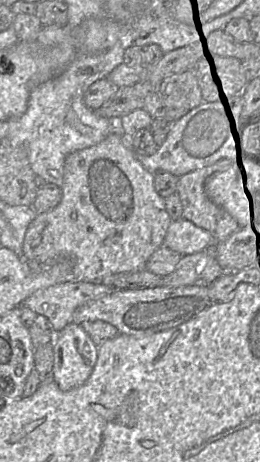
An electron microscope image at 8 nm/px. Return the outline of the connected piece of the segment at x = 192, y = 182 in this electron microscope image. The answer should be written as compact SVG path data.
M219 160L214 164L190 170L189 172L178 177L176 183L175 193L179 196L182 206L182 214L180 218L190 221L195 226L208 231L213 237L213 243L226 239L239 228L237 223L227 213L218 208L206 196L204 191L204 182L206 179L215 171L229 165L231 162L234 161Z

